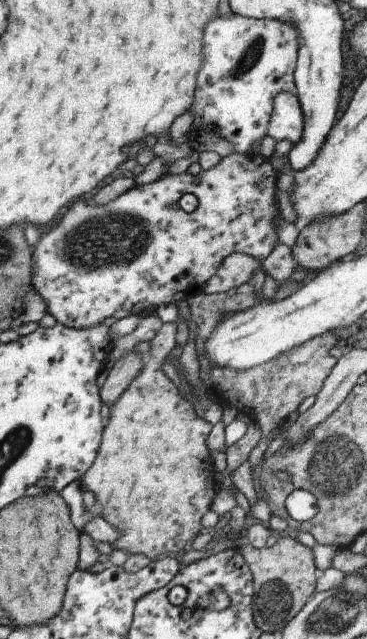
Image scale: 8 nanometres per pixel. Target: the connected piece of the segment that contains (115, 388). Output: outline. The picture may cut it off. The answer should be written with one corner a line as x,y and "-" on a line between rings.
133,350
116,362
109,369
103,385
99,388
101,403
110,407
120,397
125,387
128,387
129,381
143,365
140,357

